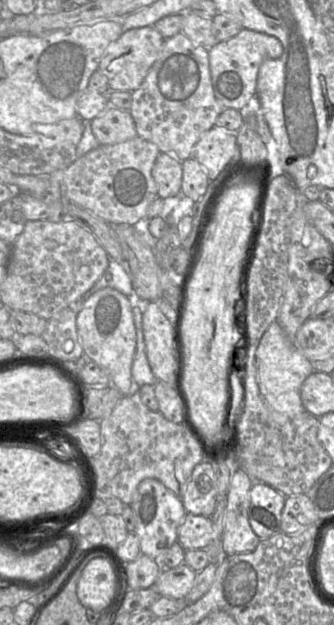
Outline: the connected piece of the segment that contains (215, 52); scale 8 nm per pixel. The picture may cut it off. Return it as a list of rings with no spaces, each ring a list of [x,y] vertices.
[[[242,29],[236,36],[217,42],[208,49],[214,94],[224,108],[246,112],[255,103],[258,72],[266,59],[277,59],[283,53],[281,42],[274,36]]]

